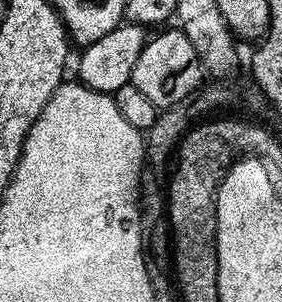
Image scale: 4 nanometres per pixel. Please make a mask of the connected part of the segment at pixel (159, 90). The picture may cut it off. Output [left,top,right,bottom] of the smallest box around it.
[131,27,203,111]

